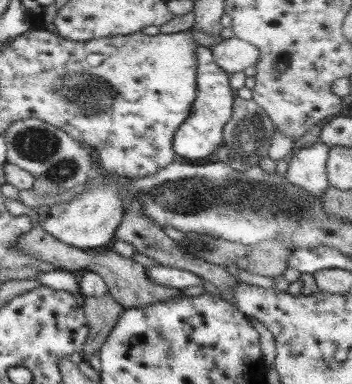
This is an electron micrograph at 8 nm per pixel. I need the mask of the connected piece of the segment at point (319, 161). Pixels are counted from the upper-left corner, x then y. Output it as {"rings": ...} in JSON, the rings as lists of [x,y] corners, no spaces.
{"rings":[[[316,141],[309,146],[293,150],[287,160],[287,180],[312,196],[321,196],[323,188],[330,186],[326,177],[326,162],[330,147]]]}

